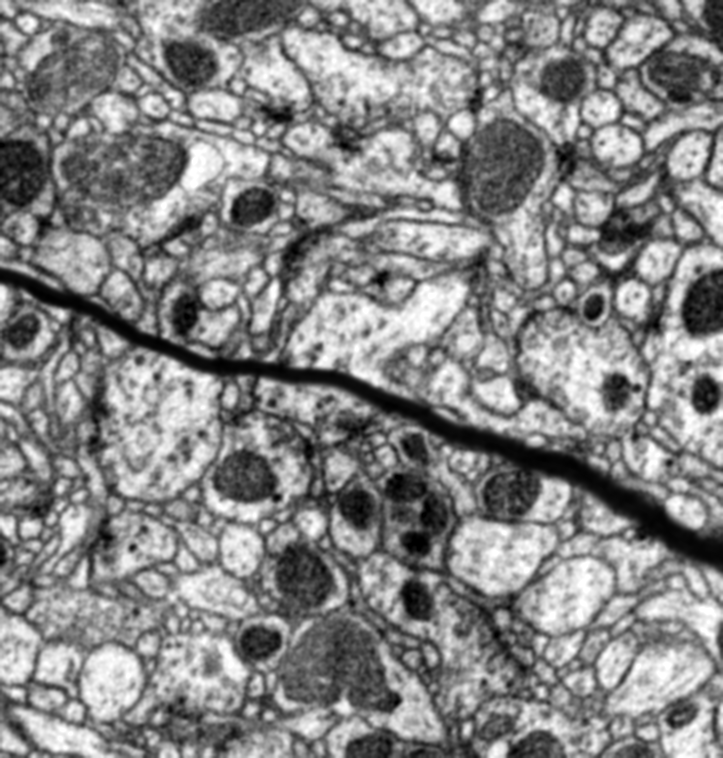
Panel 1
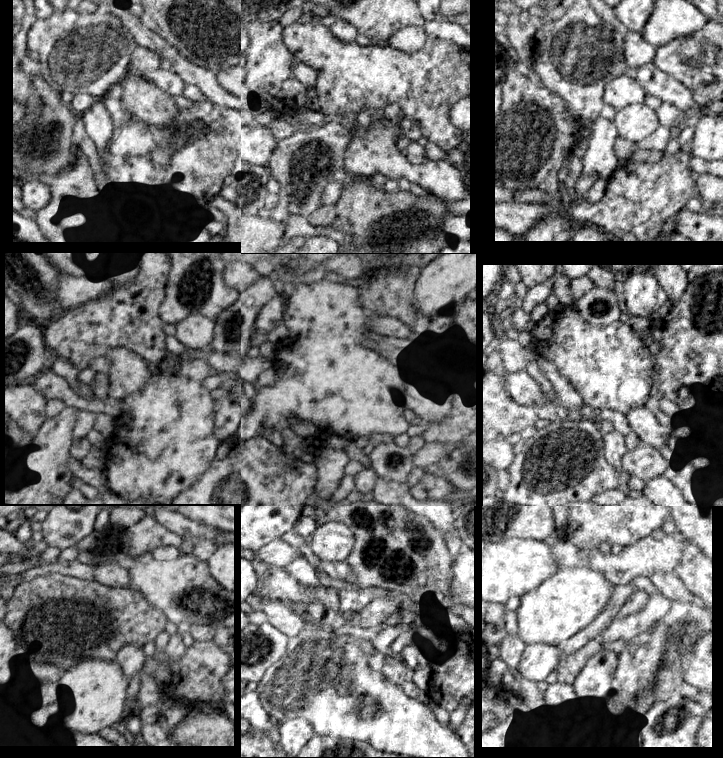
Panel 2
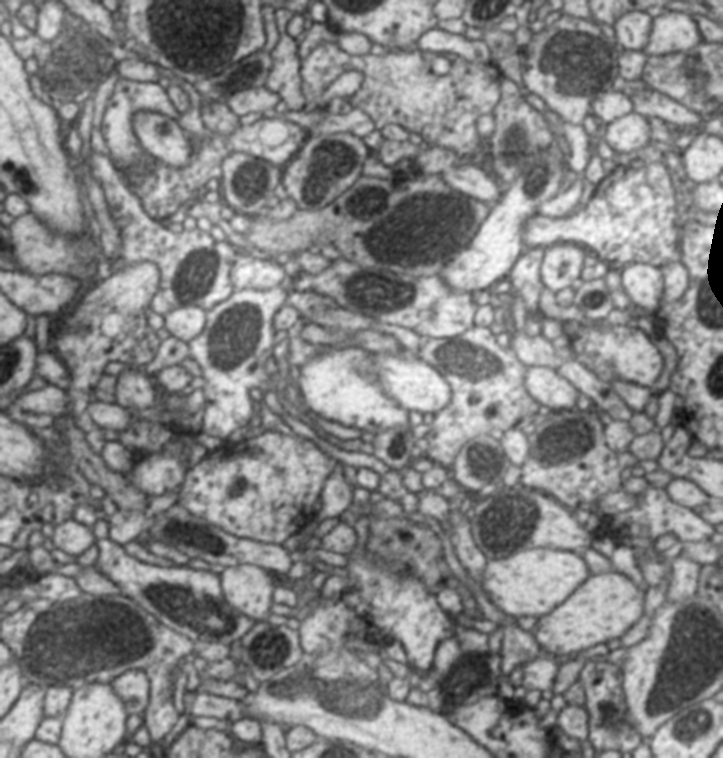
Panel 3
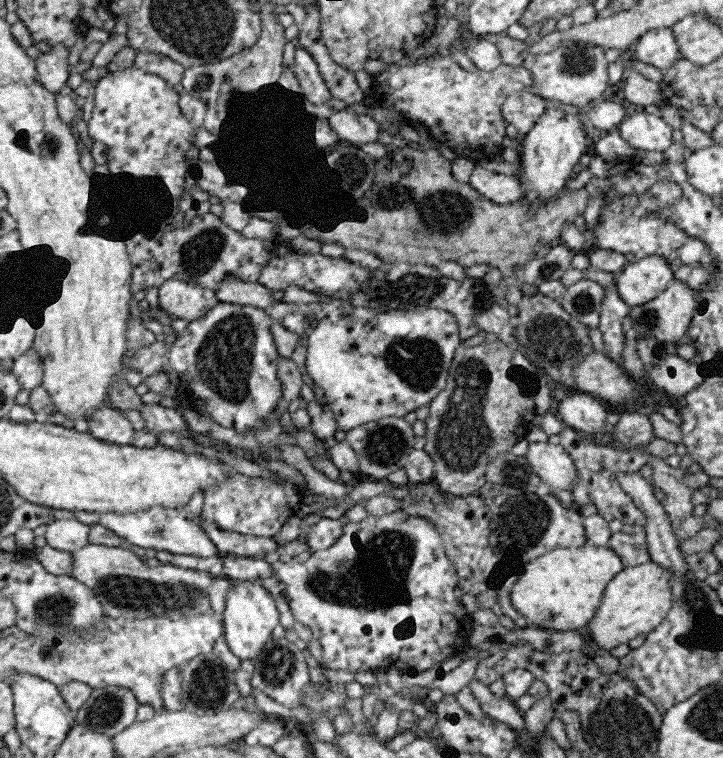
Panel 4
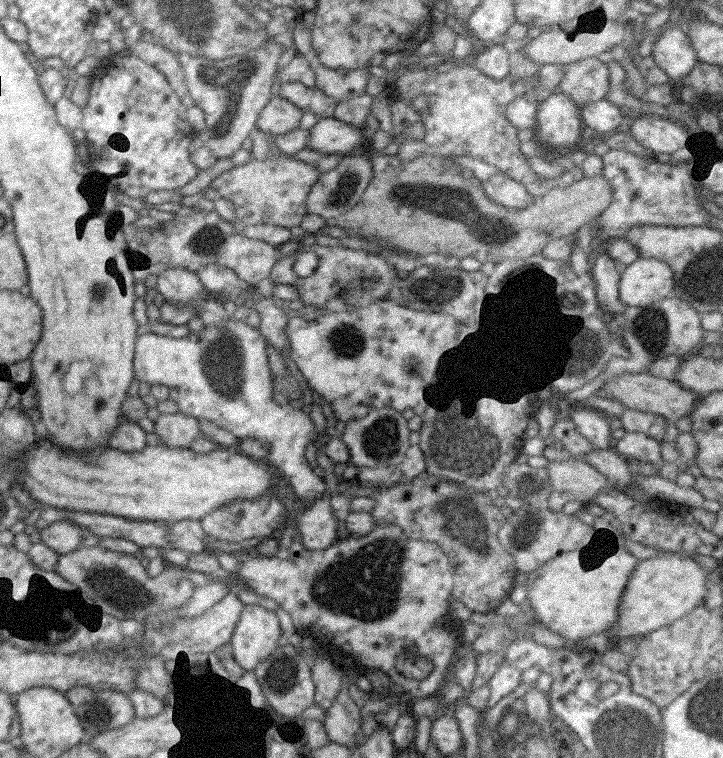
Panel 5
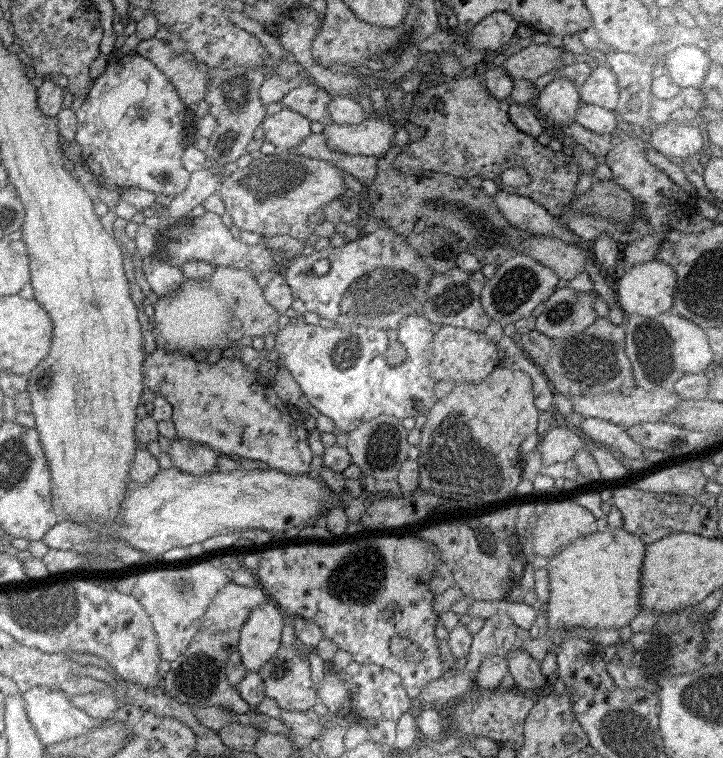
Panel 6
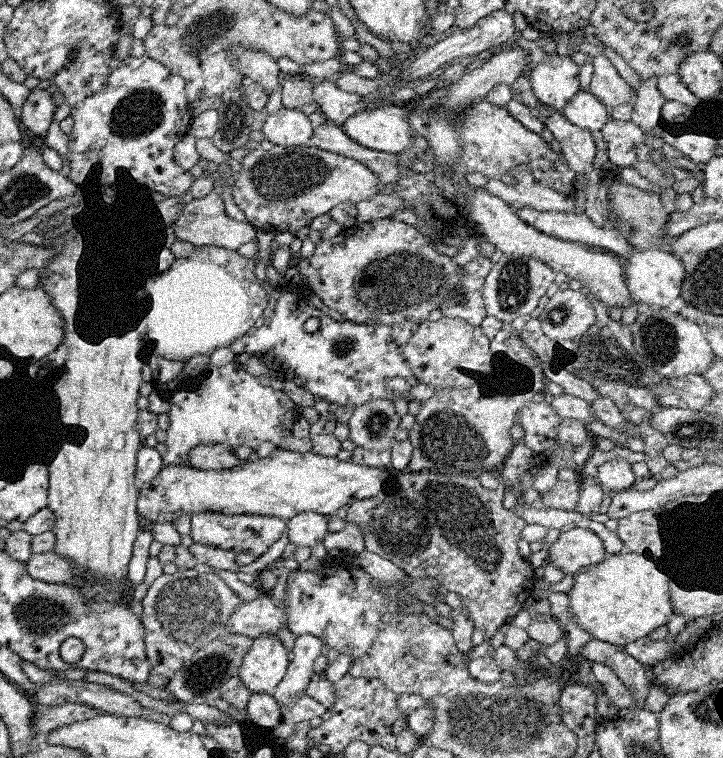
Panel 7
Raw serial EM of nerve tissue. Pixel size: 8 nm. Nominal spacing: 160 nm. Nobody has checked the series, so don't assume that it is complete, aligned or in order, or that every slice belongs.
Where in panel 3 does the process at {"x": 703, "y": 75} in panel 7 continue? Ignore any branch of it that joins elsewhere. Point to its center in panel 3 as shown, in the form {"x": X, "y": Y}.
{"x": 633, "y": 31}

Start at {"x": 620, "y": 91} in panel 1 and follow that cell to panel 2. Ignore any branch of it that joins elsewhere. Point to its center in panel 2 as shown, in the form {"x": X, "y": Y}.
{"x": 655, "y": 84}

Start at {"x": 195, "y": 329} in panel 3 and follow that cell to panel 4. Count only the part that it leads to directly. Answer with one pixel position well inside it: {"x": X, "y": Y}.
{"x": 181, "y": 300}

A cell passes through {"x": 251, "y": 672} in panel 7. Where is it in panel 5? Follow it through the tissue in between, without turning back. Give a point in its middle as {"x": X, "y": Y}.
{"x": 258, "y": 630}

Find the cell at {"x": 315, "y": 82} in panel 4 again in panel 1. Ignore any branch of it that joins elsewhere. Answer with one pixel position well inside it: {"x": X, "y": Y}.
{"x": 357, "y": 89}

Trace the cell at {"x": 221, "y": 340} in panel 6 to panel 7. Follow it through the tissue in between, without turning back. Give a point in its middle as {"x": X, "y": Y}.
{"x": 205, "y": 302}

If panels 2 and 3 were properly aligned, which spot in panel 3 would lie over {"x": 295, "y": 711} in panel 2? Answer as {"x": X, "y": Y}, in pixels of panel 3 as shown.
{"x": 304, "y": 712}

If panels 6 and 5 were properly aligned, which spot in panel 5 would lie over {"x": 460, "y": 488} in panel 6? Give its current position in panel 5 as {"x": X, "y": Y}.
{"x": 456, "y": 469}

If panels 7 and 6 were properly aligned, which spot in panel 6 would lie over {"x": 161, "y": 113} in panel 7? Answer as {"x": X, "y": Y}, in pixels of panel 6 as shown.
{"x": 162, "y": 117}

